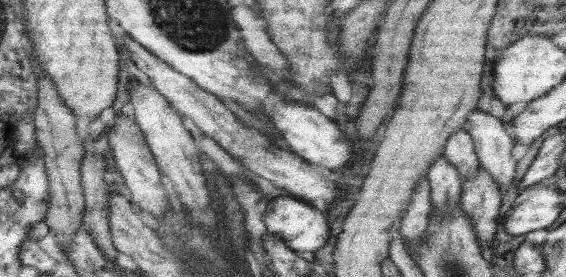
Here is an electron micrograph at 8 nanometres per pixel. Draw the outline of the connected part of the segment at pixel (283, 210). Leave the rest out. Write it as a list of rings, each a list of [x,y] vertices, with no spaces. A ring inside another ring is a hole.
[[[288,195],[274,197],[267,202],[263,223],[268,233],[280,238],[293,252],[310,257],[324,245],[328,237],[325,212],[320,212],[307,202]]]

